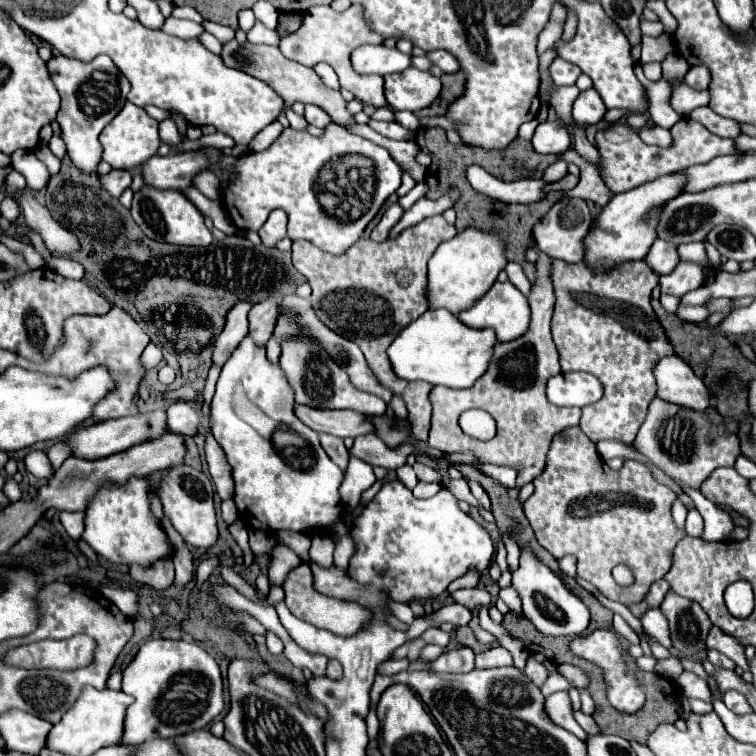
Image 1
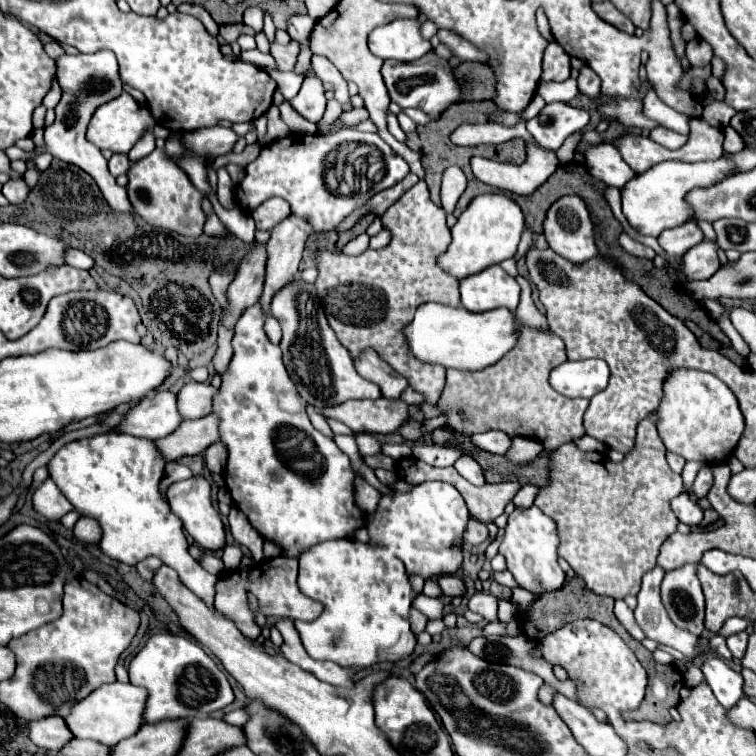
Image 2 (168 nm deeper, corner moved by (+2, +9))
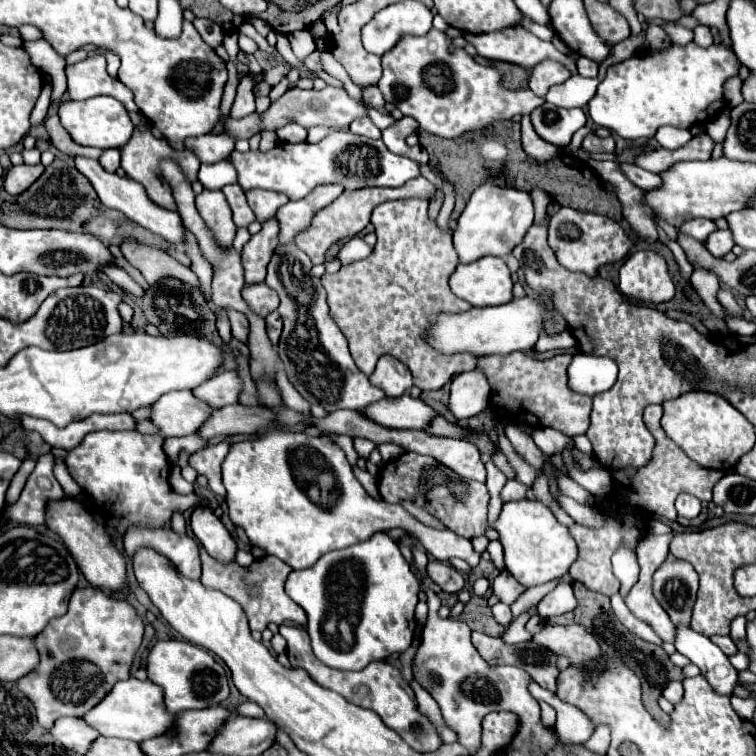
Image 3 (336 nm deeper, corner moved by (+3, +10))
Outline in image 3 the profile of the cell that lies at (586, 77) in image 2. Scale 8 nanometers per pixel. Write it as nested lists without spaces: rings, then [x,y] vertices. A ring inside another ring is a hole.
[[[579,56],[577,58],[577,70],[581,76],[587,76],[587,78],[595,78],[597,76],[597,68],[599,64],[591,58],[585,58],[585,56]]]

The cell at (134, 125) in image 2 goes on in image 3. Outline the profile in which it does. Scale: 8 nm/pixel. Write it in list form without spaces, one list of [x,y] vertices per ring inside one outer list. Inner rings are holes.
[[[97,96],[97,98],[83,100],[83,102],[75,102],[75,100],[61,102],[59,118],[61,118],[61,126],[67,130],[71,140],[81,146],[95,146],[95,148],[103,148],[103,150],[121,148],[123,142],[133,132],[133,122],[131,122],[125,106],[121,106],[121,102],[117,102],[111,96]]]

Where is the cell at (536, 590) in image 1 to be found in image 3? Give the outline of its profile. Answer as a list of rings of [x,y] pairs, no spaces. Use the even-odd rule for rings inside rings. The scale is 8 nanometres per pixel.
[[[525,498],[517,502],[505,502],[495,522],[495,530],[499,532],[499,542],[503,546],[505,570],[527,588],[567,574],[579,554],[569,530],[561,526],[555,514],[539,500]]]

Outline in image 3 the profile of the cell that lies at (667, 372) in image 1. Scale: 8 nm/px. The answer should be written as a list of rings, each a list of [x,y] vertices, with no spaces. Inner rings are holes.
[[[687,392],[675,400],[663,404],[661,426],[671,440],[697,464],[713,470],[731,470],[743,454],[755,446],[755,432],[751,422],[733,408],[719,394],[709,392]]]

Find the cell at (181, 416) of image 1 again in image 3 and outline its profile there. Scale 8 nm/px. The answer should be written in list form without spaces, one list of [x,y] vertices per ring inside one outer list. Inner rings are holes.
[[[229,370],[197,386],[193,394],[213,408],[223,408],[227,404],[237,404],[241,390],[243,390],[243,382],[239,374],[235,370]]]

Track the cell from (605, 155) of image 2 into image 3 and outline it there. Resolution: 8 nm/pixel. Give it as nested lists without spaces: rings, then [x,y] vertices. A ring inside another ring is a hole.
[[[621,164],[621,170],[625,172],[625,176],[633,184],[637,184],[643,190],[655,190],[657,186],[661,186],[661,176],[659,174],[653,174],[649,170],[643,170],[643,168],[635,166],[635,164]]]

